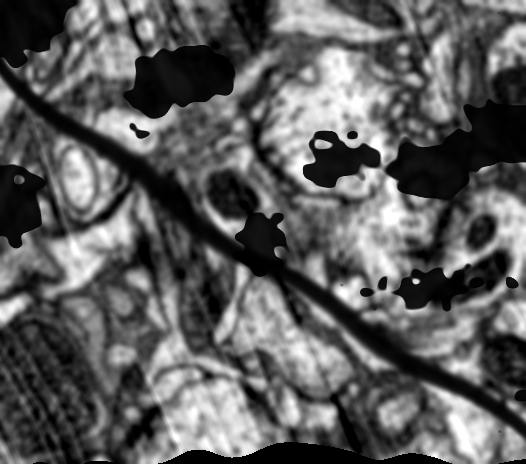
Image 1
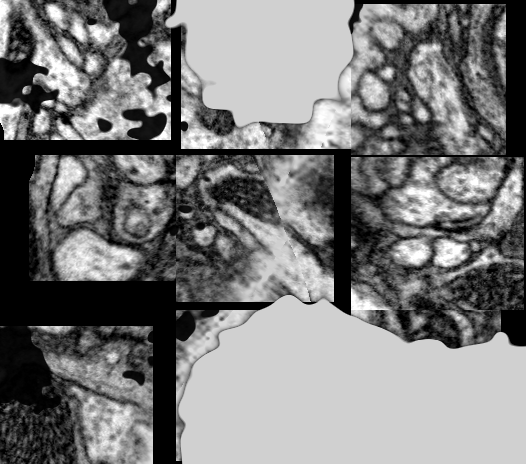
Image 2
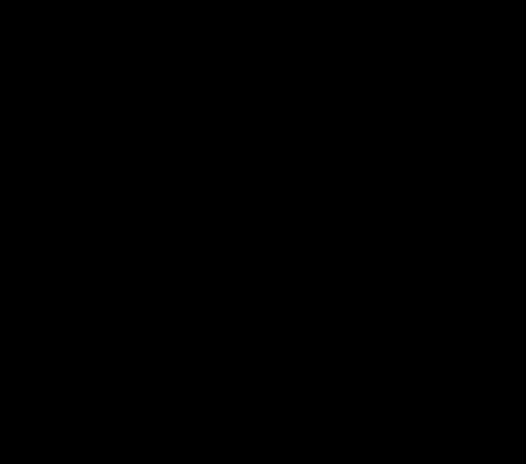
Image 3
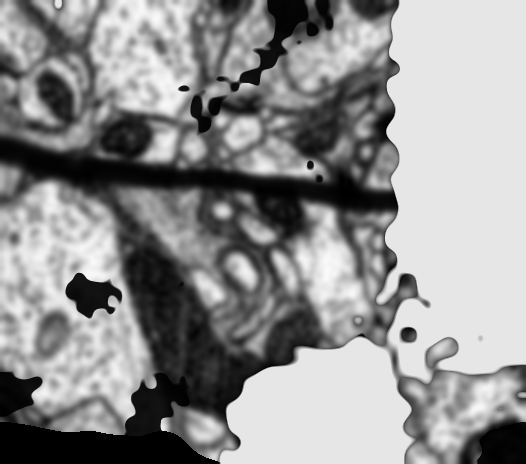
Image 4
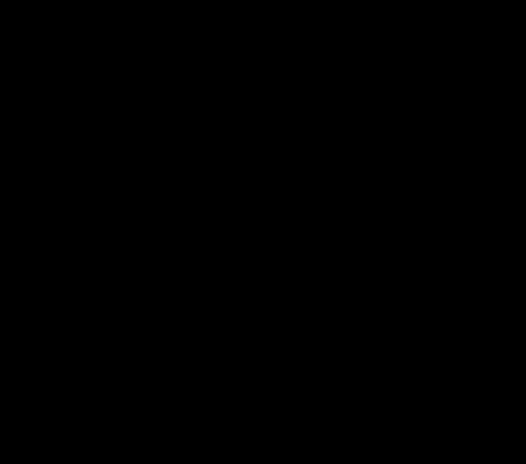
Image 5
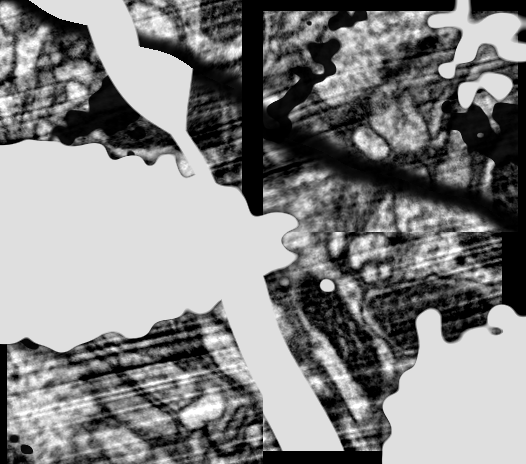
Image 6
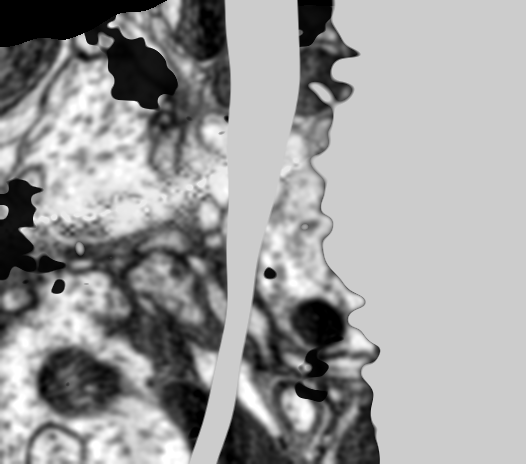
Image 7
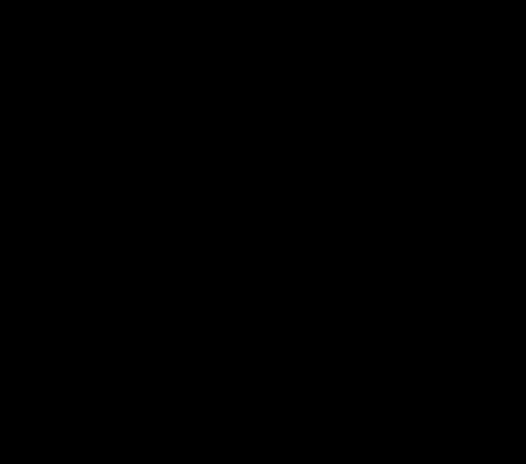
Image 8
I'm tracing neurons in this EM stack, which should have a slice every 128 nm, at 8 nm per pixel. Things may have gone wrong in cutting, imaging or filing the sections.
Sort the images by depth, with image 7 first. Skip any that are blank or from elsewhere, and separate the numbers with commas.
7, 4, 6, 2, 1

